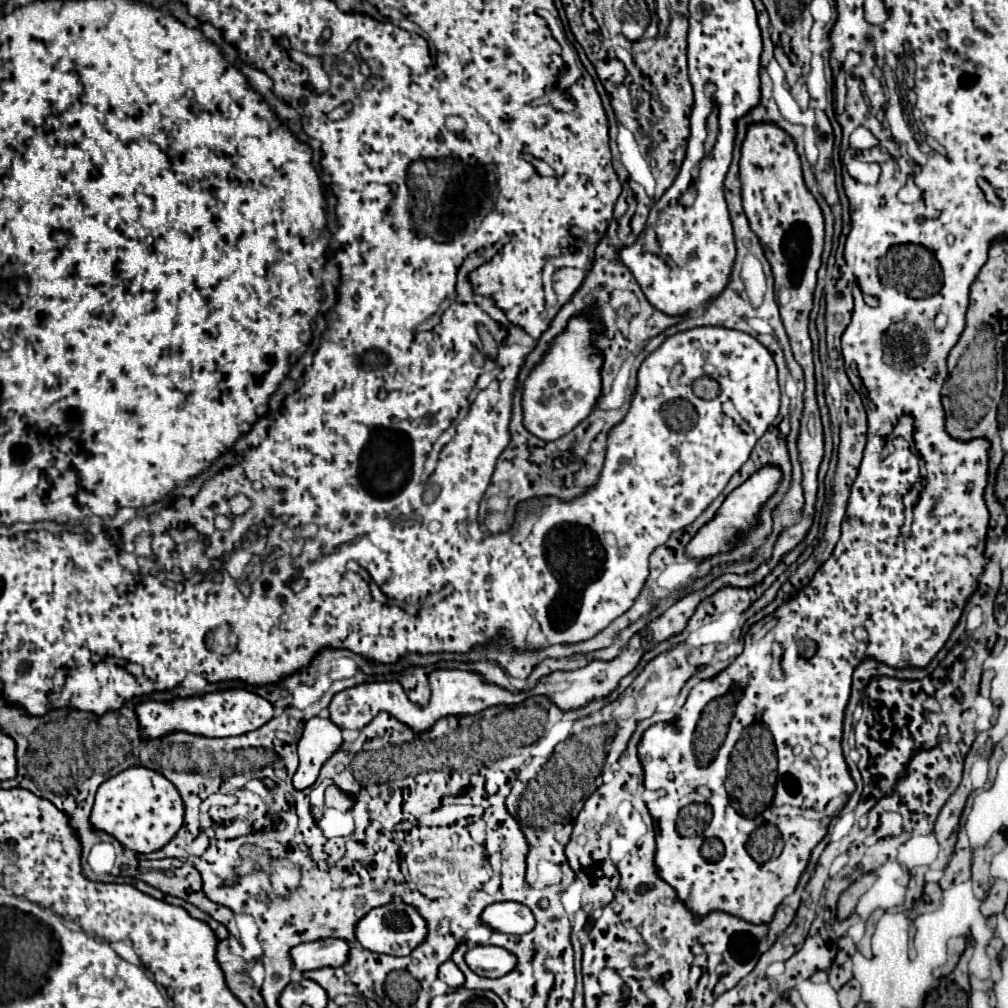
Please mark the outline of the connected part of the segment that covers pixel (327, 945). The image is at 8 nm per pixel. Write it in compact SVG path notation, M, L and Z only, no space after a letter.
M317 939L291 949L295 969L311 971L319 967L341 967L349 959L349 943L345 939Z

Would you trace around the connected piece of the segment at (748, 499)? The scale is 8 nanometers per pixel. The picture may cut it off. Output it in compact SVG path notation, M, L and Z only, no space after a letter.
M767 465L767 467L763 467L761 471L757 471L751 479L747 479L741 487L737 487L737 489L725 499L725 503L721 505L721 509L719 509L719 513L715 515L715 519L709 521L705 527L701 527L699 533L691 539L691 543L687 545L687 555L689 555L691 559L695 559L695 561L703 561L703 559L707 559L707 557L711 557L711 555L715 555L715 553L721 553L721 551L731 549L729 541L735 539L735 535L737 535L739 531L749 531L749 529L755 525L755 517L757 517L757 513L759 513L763 501L765 501L769 495L775 493L779 481L781 481L781 471L779 471L777 467Z

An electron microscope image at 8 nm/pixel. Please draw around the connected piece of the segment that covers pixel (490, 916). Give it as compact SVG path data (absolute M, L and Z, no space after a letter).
M513 901L493 903L489 905L483 915L483 923L493 927L501 933L529 933L535 925L535 917L529 907Z

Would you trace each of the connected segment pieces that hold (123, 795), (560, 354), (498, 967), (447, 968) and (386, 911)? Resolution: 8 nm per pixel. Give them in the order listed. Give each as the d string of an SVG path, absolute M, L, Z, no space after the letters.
M132 767L109 778L99 786L95 795L91 823L97 831L107 831L109 835L113 835L125 849L133 853L151 853L165 847L175 837L175 833L183 825L183 813L185 813L183 799L171 781L167 781L161 773L153 769Z
M589 313L573 315L567 327L549 343L543 359L531 369L523 383L523 425L543 441L555 441L573 431L601 399L601 349L593 345L593 333L603 333L603 323Z
M479 945L465 953L467 965L481 977L503 977L517 967L517 957L503 947Z
M445 961L439 967L439 979L445 981L449 987L461 987L465 983L465 975L461 973L461 969L453 961Z
M395 897L391 903L371 909L357 923L355 933L357 933L357 941L365 949L401 957L401 955L409 955L417 945L421 945L421 941L425 941L425 933L429 933L429 931L427 931L427 925L425 925L425 919L421 917L421 913L417 913L417 909L413 909L413 905L403 903L401 897Z

